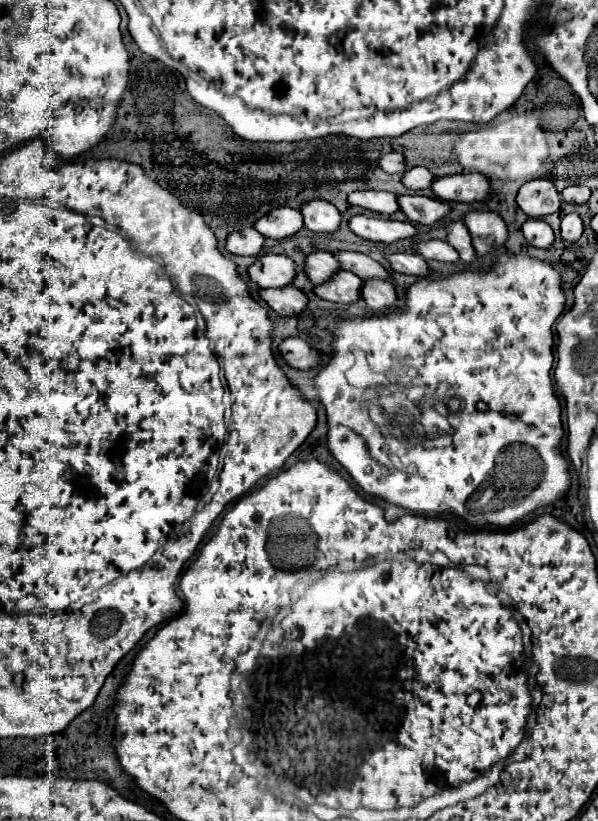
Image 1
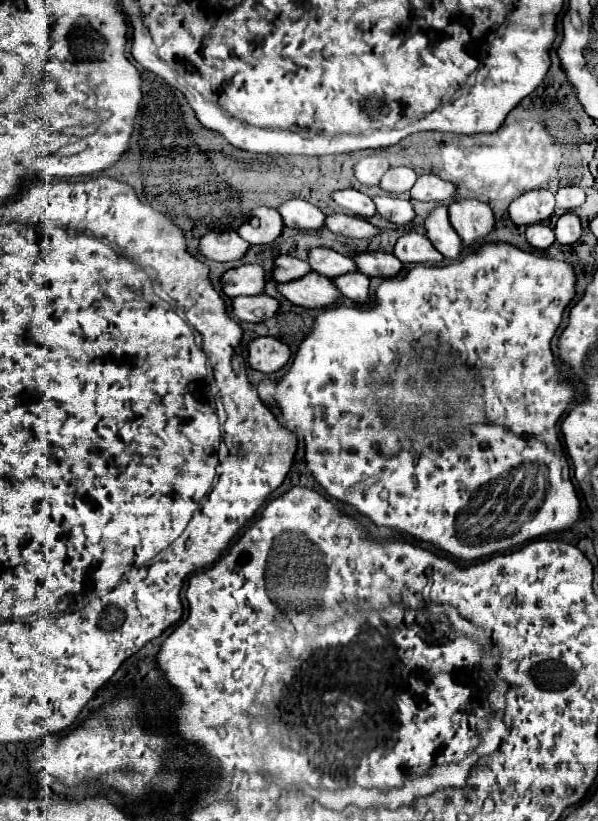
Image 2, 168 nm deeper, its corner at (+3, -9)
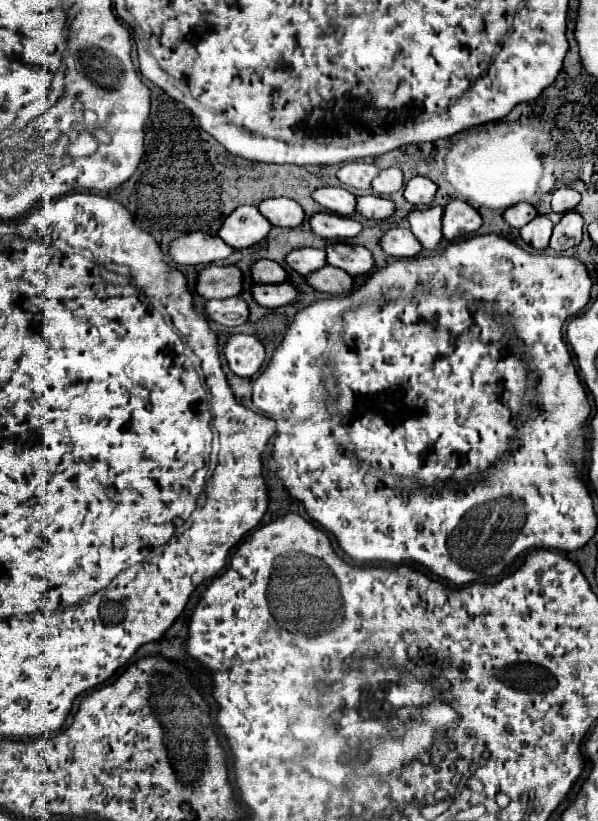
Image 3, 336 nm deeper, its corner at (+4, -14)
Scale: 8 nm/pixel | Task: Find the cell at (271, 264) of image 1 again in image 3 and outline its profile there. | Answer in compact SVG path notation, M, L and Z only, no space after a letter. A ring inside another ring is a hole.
M207 264L197 272L195 290L201 298L231 298L241 292L241 272L235 266Z

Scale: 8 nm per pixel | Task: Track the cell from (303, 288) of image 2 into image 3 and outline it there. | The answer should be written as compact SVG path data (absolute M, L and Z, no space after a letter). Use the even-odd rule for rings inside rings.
M281 282L281 284L253 284L251 296L253 296L253 300L259 306L265 306L265 308L285 306L287 302L293 302L297 298L295 286L291 286L289 282Z

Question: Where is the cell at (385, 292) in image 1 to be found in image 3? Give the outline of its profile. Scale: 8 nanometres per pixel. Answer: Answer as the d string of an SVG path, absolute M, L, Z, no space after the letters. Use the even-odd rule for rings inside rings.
M329 264L319 270L313 270L305 278L307 278L307 284L313 286L315 290L329 292L329 294L343 294L343 292L349 292L353 286L353 280L345 270L339 270Z

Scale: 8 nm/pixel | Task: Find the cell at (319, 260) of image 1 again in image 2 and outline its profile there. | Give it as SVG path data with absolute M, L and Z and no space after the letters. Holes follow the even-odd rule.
M282 255L274 261L274 279L278 283L290 283L296 279L302 279L304 275L308 275L312 269L308 265L308 261L296 259L296 257L288 257Z

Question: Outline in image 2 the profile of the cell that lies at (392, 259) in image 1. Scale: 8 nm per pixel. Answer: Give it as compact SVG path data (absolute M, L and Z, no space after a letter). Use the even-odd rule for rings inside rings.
M362 253L358 257L354 257L358 271L368 275L368 277L396 277L404 265L390 253Z

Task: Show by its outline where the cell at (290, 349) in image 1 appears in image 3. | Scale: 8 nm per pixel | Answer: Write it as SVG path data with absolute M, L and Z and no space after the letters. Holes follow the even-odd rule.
M231 334L223 346L223 356L237 376L255 376L265 362L265 348L255 336Z

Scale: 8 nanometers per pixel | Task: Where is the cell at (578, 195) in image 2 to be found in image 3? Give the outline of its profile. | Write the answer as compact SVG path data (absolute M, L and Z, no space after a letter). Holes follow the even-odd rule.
M573 188L553 190L553 212L565 214L565 212L573 210L579 202L581 202L581 194L577 190L573 190Z

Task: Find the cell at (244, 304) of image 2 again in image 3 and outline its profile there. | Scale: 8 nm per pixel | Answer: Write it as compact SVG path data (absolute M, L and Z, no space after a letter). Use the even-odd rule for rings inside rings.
M239 296L225 298L225 300L205 300L203 308L205 308L205 314L209 320L223 324L223 326L245 324L247 316L249 316L247 304Z

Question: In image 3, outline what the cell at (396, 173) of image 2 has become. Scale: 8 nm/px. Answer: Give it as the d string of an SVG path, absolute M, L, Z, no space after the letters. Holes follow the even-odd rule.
M387 168L387 170L381 170L373 182L371 182L371 188L377 192L377 194L393 194L397 190L403 188L403 174L399 168Z

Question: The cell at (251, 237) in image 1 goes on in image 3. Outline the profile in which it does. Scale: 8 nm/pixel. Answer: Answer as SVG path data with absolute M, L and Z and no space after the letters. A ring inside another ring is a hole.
M191 232L183 234L169 242L169 256L175 264L181 266L195 266L195 264L209 264L221 258L227 258L233 252L219 236L211 236L207 232Z

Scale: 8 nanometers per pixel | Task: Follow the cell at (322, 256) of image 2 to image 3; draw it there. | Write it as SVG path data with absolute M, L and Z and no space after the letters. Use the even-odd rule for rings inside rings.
M297 248L291 250L285 256L285 262L289 268L293 268L295 272L299 272L301 276L307 276L311 270L317 270L319 266L325 266L325 250L317 250L317 248Z

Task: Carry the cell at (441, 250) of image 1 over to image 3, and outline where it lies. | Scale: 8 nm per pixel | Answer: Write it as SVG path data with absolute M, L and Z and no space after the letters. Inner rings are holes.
M401 226L387 230L379 238L379 244L381 244L383 252L393 256L393 258L411 258L411 256L417 256L423 250L419 246L419 242L415 242L415 236L411 234L411 230L401 228Z

